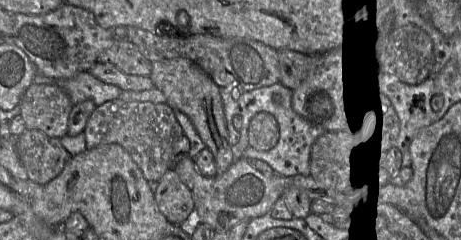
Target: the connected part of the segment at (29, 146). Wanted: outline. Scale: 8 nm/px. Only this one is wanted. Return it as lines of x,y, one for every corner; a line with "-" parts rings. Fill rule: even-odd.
25,130
16,142
16,150
28,180
37,185
46,185
63,170
71,155
62,147
60,138
48,137
37,130

